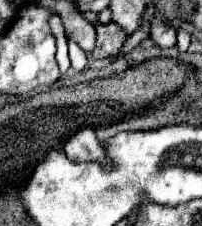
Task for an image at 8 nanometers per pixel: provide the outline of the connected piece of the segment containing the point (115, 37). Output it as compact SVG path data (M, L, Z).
M115 22L99 24L95 30L97 30L97 46L93 50L93 58L115 56L127 38L127 34Z

